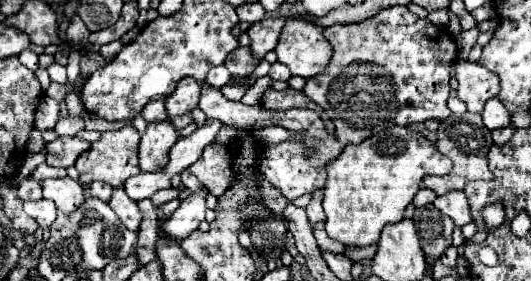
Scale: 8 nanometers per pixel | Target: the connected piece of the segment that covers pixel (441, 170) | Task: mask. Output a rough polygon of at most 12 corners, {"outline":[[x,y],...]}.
{"outline":[[406,126],[328,164],[326,232],[370,246],[450,158]]}

